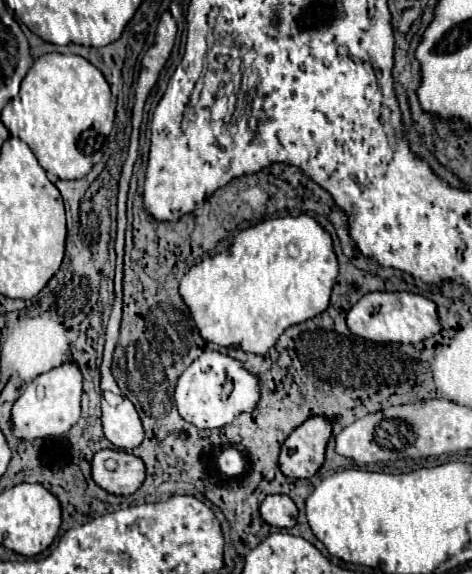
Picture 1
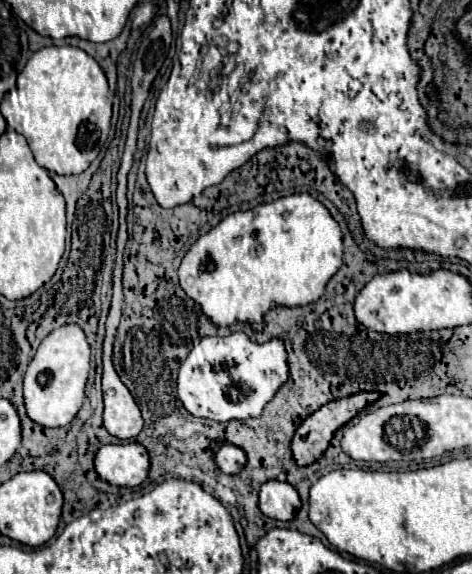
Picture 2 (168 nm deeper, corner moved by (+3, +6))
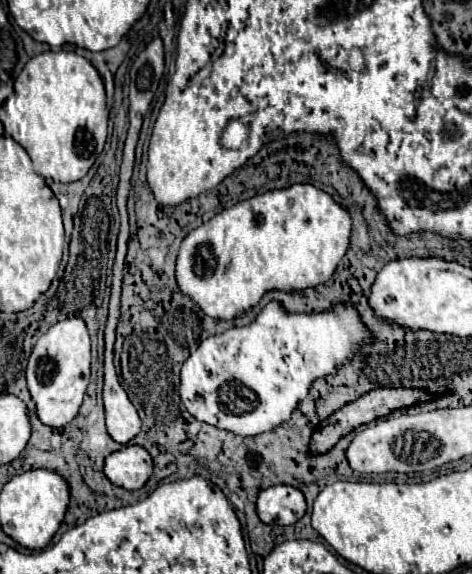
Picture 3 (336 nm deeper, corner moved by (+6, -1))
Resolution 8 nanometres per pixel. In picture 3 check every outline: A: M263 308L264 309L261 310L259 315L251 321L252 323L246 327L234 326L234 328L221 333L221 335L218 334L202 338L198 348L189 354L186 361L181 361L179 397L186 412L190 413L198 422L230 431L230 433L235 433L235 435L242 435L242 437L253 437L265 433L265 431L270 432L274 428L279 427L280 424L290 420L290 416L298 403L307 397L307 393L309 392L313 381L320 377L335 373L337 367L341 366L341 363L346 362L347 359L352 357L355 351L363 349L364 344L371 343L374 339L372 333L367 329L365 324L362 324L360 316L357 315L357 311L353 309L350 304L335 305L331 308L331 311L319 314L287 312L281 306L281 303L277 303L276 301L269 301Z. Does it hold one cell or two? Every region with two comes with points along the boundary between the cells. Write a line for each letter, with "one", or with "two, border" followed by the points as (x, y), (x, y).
A: one

